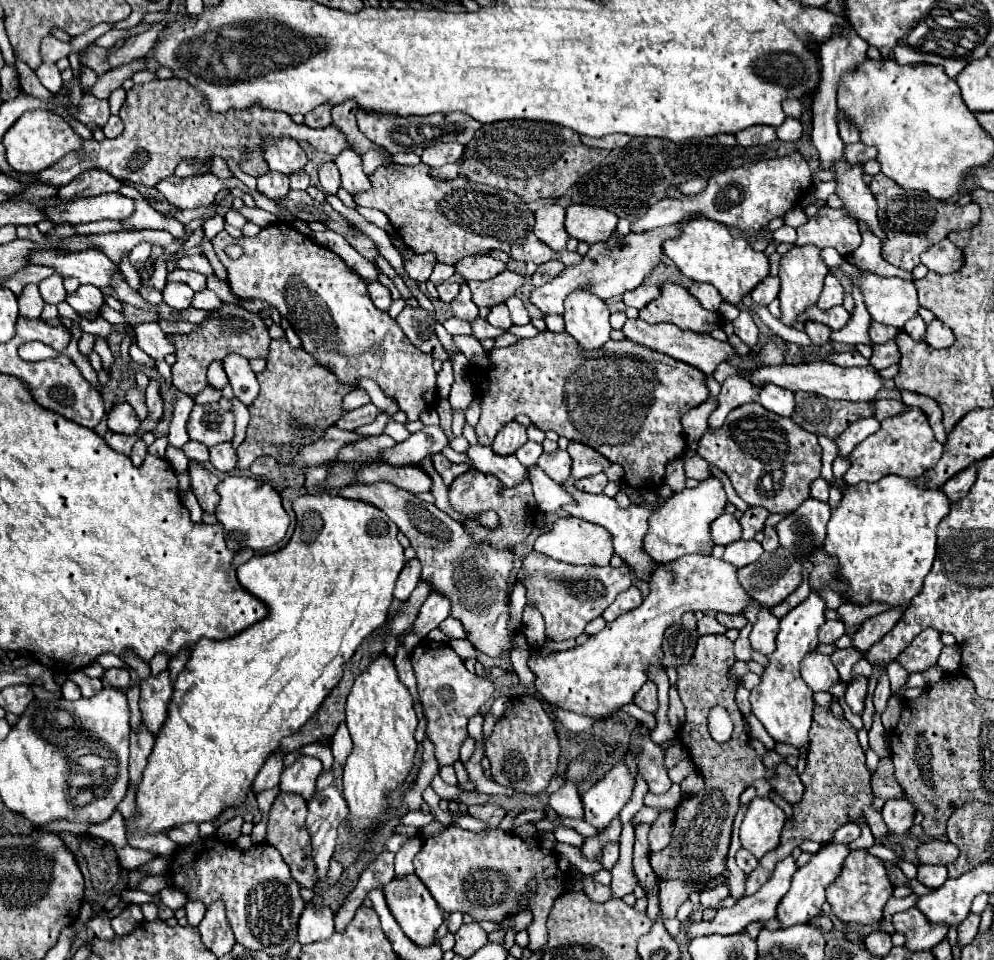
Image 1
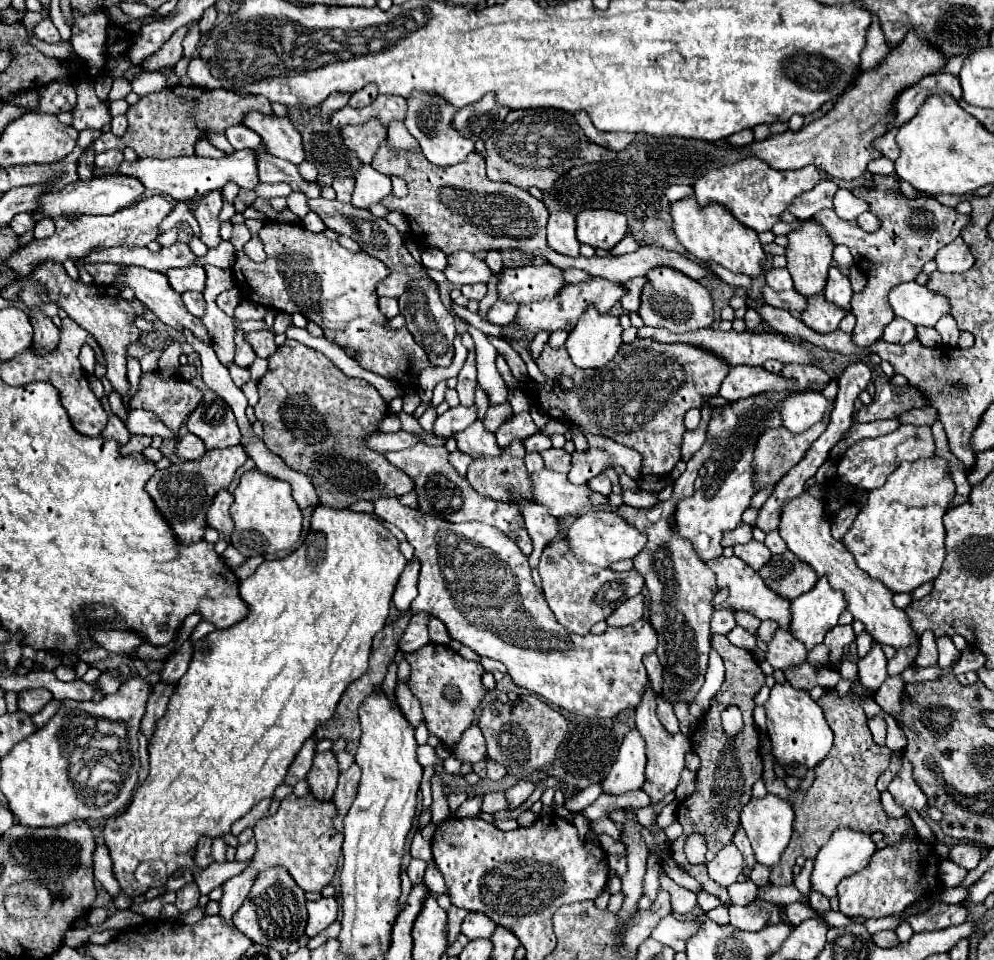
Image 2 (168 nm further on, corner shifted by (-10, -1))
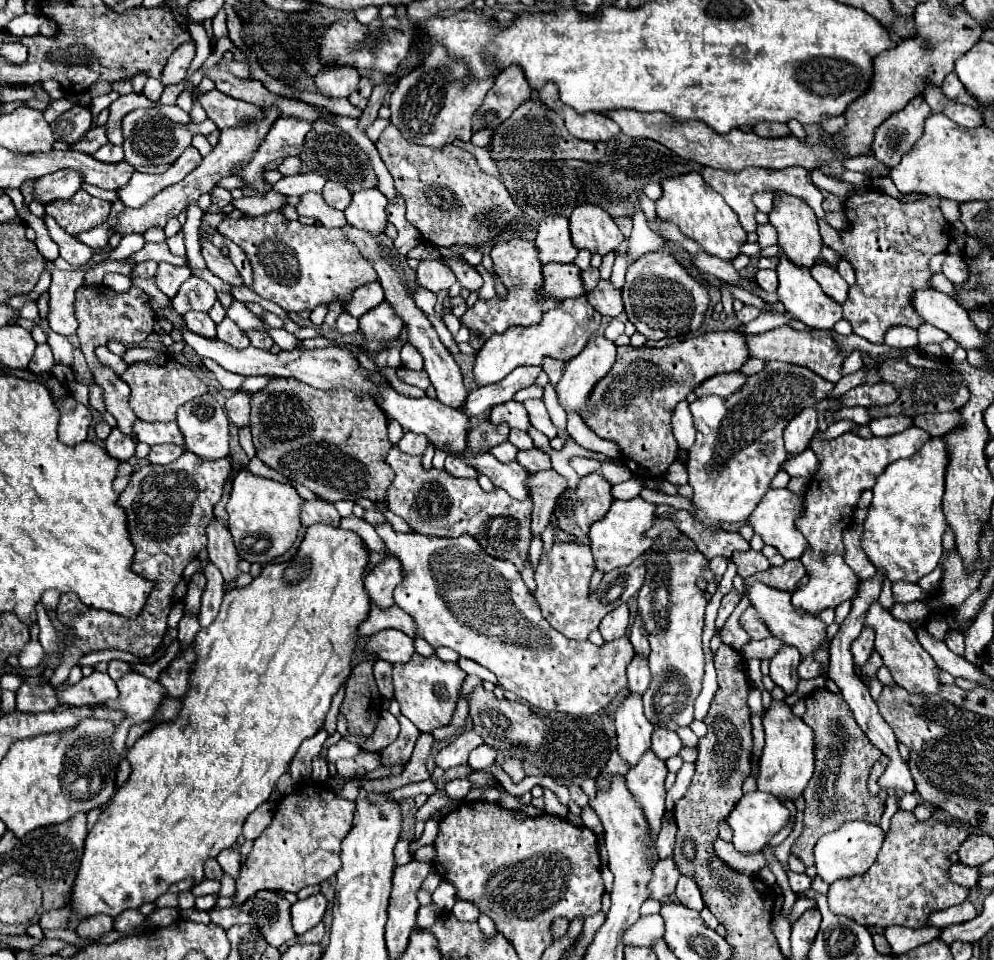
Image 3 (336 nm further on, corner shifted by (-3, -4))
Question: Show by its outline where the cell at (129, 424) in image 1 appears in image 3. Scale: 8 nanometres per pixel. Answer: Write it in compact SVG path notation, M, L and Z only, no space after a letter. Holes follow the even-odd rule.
M138 420L134 424L134 432L136 432L138 442L144 442L148 446L156 446L156 444L184 446L182 432L176 426L176 422L142 422L142 420Z

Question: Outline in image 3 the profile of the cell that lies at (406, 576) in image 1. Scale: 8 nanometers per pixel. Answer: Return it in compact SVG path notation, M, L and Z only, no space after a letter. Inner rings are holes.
M388 556L382 564L378 564L366 578L364 586L370 594L370 598L380 606L380 608L390 608L394 604L392 592L394 588L402 582L402 570L400 570L400 560Z

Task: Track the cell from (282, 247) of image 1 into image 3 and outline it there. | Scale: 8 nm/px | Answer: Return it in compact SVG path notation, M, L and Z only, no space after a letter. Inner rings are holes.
M280 208L256 218L242 216L234 220L226 216L216 230L246 252L254 270L252 290L288 312L314 310L318 304L330 304L334 298L340 298L344 304L358 286L378 280L372 264L362 258L356 244L340 228L330 230L326 226L290 222Z

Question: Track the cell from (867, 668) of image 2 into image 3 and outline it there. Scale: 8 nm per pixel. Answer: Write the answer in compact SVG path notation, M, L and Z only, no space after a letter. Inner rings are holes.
M864 628L862 634L852 642L852 654L854 654L856 666L862 666L868 660L872 648L874 648L874 630Z

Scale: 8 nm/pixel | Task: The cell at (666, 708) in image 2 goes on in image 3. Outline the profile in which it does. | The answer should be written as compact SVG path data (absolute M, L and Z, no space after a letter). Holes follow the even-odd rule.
M654 728L650 750L654 750L654 754L660 760L666 762L670 756L676 756L680 752L680 748L682 748L682 742L680 742L676 732L670 732L664 728Z

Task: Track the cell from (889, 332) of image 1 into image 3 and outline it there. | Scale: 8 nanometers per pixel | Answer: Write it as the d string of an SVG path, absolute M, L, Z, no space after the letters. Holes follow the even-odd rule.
M894 326L884 336L890 348L916 348L918 346L918 332L910 326Z

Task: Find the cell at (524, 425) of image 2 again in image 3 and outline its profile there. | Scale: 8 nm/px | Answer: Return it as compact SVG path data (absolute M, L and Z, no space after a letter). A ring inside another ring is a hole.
M508 400L506 404L496 404L490 410L490 422L492 424L508 424L510 428L520 428L520 430L528 430L530 422L528 422L528 412L524 408L522 402L516 400Z

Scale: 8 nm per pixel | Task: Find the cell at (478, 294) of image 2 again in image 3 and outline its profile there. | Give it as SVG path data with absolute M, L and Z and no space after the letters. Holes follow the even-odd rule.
M442 256L442 262L446 266L450 266L450 270L456 274L458 282L462 284L462 288L468 288L468 290L482 288L482 276L468 262L462 262L460 258L446 258L446 256Z

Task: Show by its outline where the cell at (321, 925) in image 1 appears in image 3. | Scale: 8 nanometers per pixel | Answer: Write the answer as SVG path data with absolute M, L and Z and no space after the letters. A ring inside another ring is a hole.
M320 892L308 896L306 900L298 900L290 908L290 912L294 912L294 916L292 916L294 932L300 936L300 934L308 932L310 928L314 928L318 922L322 922L326 906L328 906L328 900Z

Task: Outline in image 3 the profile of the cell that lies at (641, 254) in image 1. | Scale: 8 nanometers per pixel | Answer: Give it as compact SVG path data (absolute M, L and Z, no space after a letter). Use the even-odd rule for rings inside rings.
M586 296L564 300L560 308L546 312L540 324L528 326L528 328L512 326L506 332L486 340L486 344L478 350L474 360L474 382L476 386L494 384L518 366L542 366L544 358L566 362L578 356L578 352L582 352L588 338L600 328L600 322L602 322L602 316L594 312Z

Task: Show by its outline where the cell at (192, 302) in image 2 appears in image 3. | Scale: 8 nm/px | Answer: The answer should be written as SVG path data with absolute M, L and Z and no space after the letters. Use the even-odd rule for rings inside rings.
M188 312L184 314L184 322L190 328L190 332L206 338L216 338L216 324L206 312Z

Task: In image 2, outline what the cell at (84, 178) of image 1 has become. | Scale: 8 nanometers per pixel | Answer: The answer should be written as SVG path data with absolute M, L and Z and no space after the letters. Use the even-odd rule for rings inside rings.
M105 151L95 157L95 167L105 169L107 175L117 175L117 165L121 165L123 153L121 151Z

